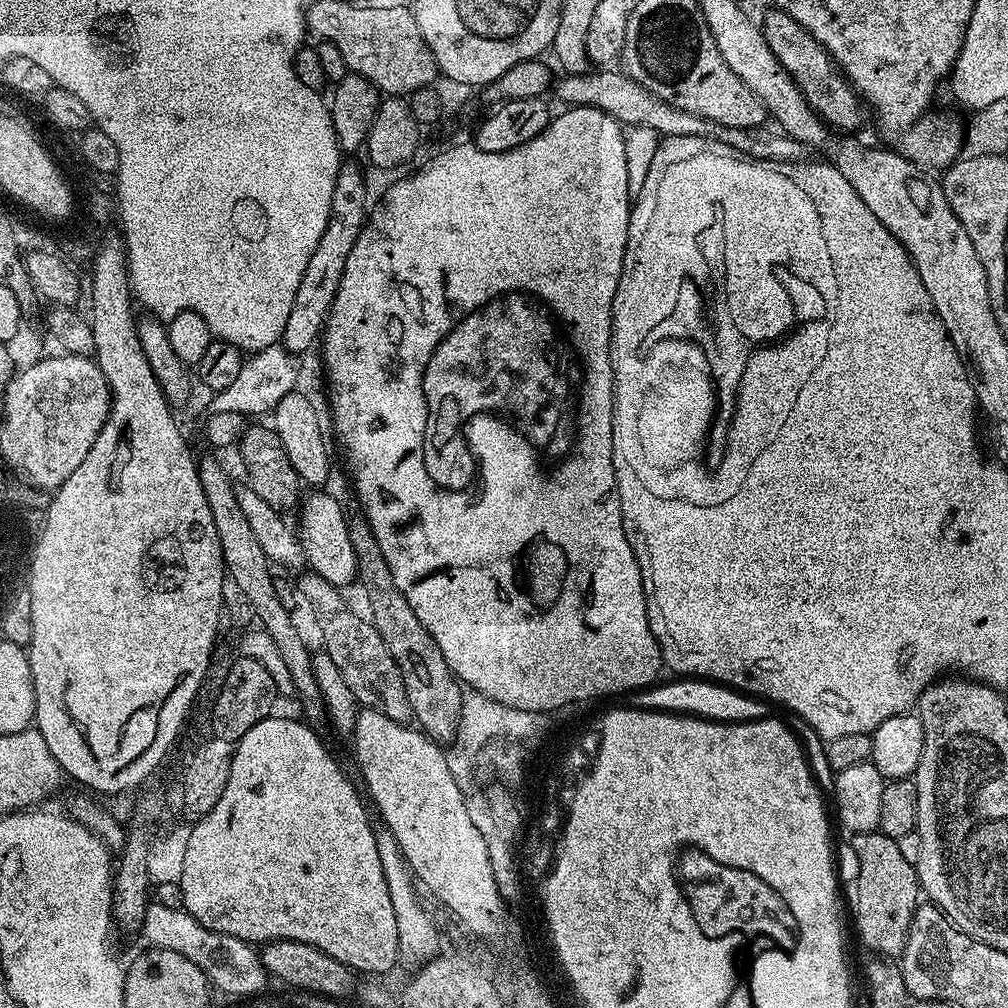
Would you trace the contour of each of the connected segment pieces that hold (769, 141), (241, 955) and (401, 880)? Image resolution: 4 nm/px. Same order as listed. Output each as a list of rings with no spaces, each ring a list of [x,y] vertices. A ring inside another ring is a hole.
[[[612,68],[589,70],[581,73],[569,73],[562,76],[562,80],[555,83],[554,92],[568,106],[600,108],[608,115],[614,117],[624,126],[644,125],[650,126],[666,138],[676,136],[694,136],[716,140],[732,146],[739,153],[756,160],[790,160],[793,162],[806,162],[811,159],[812,152],[808,145],[790,138],[774,124],[763,124],[758,127],[732,127],[722,126],[712,119],[698,118],[688,111],[678,110],[669,103],[662,102],[656,95],[650,94],[640,83],[634,82],[623,71]]]
[[[159,900],[151,901],[143,915],[140,931],[151,945],[178,952],[199,965],[200,969],[216,980],[220,990],[229,997],[257,997],[266,990],[264,988],[270,982],[269,972],[253,945],[230,934],[210,931],[184,909],[166,907]]]
[[[384,823],[374,827],[374,838],[378,842],[378,858],[382,858],[382,874],[386,874],[386,886],[390,886],[390,902],[394,906],[394,918],[398,918],[399,959],[409,960],[412,966],[419,966],[432,959],[441,951],[440,932],[434,921],[428,917],[420,896],[416,893],[417,881],[412,875],[412,867],[406,862],[404,851],[398,846],[394,834]]]

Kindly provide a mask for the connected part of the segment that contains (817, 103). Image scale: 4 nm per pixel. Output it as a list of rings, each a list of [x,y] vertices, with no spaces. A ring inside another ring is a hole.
[[[775,6],[762,19],[764,37],[780,59],[780,64],[794,78],[794,82],[804,91],[804,97],[820,119],[828,125],[829,129],[839,130],[844,134],[852,134],[856,127],[864,120],[866,108],[855,88],[852,87],[847,76],[836,67],[832,55],[818,43],[790,14]],[[841,128],[841,129],[840,129]]]

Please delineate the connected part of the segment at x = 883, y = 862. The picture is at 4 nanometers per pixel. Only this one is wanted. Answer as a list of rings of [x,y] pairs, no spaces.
[[[882,831],[857,832],[851,839],[852,852],[856,855],[856,881],[848,892],[848,904],[852,907],[856,932],[869,953],[899,957],[906,946],[916,906],[922,900],[916,865],[906,862],[902,850],[898,850],[898,842]]]

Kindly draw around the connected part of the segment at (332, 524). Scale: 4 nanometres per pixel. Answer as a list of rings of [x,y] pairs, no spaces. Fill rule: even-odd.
[[[312,490],[303,497],[299,505],[300,528],[298,537],[302,550],[305,552],[307,567],[317,572],[326,582],[337,586],[345,586],[351,580],[357,579],[356,555],[354,546],[350,542],[350,530],[348,529],[348,516],[344,508],[331,496],[328,490]]]

